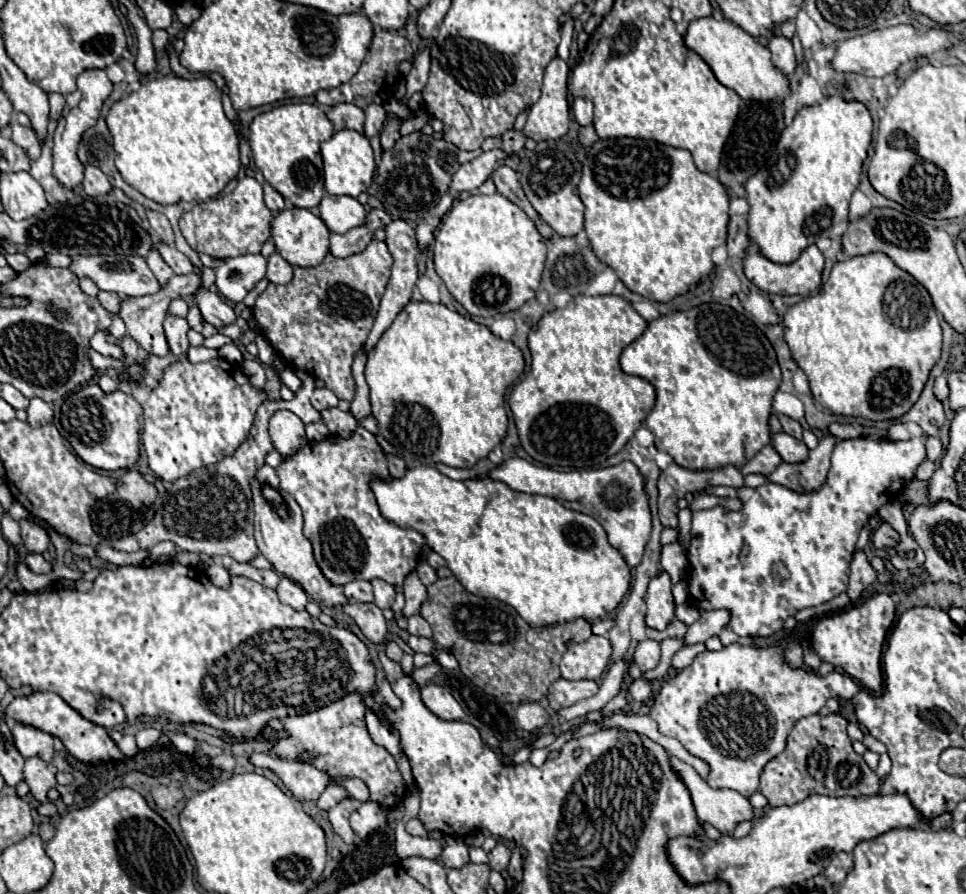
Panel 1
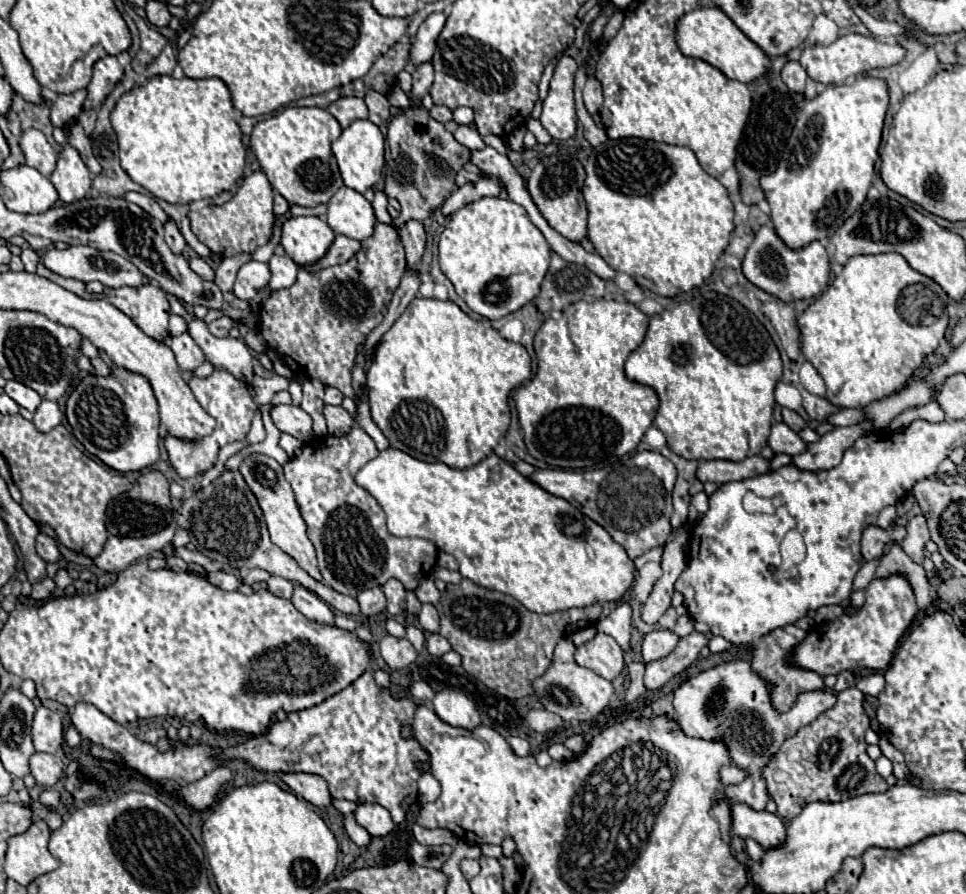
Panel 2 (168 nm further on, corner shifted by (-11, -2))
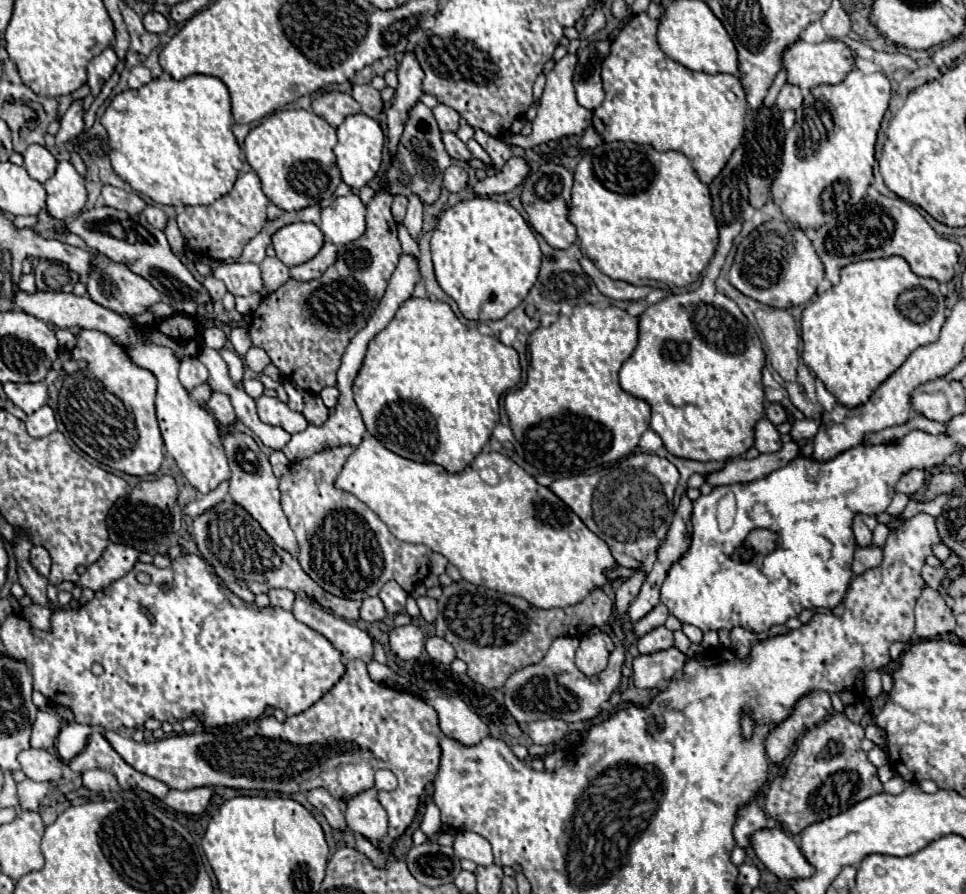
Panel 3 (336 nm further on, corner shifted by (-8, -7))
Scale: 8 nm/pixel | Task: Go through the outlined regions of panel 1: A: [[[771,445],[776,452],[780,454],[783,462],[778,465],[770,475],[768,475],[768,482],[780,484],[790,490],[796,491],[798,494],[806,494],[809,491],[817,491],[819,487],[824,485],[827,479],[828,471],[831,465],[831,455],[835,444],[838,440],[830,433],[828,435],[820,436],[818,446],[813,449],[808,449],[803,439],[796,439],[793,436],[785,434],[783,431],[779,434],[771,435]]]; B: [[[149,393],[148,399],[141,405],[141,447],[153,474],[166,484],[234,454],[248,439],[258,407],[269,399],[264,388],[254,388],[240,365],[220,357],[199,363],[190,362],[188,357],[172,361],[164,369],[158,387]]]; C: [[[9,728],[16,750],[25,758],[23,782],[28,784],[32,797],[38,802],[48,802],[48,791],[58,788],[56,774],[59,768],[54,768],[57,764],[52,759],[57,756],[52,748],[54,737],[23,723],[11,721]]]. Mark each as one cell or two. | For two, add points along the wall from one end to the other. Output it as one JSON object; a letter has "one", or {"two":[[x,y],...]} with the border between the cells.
{"A":{"two":[[810,449],[807,457],[801,462],[790,463],[783,461]]},"B":"one","C":{"two":[[25,759],[37,756],[46,761],[54,762]]}}

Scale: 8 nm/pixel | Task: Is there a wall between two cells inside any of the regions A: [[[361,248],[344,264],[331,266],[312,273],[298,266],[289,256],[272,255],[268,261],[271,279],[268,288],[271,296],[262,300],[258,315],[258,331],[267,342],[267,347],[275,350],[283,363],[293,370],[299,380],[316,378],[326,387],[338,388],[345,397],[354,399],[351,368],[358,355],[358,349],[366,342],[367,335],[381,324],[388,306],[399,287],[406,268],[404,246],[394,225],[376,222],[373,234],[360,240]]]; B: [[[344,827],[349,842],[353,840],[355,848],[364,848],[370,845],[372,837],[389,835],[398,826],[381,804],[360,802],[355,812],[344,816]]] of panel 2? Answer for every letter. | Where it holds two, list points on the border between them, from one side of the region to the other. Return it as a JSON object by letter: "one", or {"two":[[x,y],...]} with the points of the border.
{"A":{"two":[[300,267],[295,281],[291,285],[272,291]]},"B":{"two":[[352,813],[354,820],[372,836]]}}

